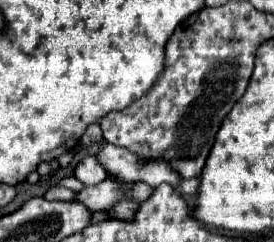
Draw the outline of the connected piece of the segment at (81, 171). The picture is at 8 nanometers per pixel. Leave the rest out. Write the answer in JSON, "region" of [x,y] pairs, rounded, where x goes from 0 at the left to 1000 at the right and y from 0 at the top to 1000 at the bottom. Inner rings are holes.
{"region":[[[328,640],[314,649],[285,690],[277,690],[277,715],[270,715],[307,764],[358,764],[365,748],[380,748],[394,731],[387,698],[372,698],[372,674],[358,665],[350,640]]]}

